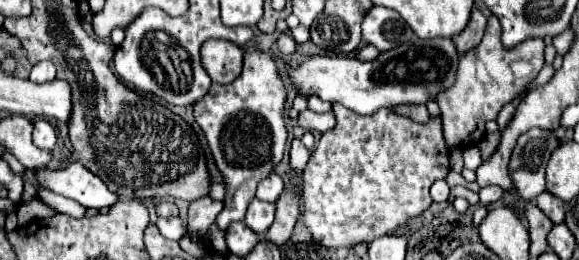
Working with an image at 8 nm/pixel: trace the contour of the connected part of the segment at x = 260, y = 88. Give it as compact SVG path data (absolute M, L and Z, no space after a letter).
M257 48L245 50L245 64L239 78L231 84L213 84L203 100L195 104L195 120L207 136L219 172L225 176L225 208L215 224L225 232L231 222L245 218L249 202L255 198L257 184L281 162L287 130L283 122L285 86L275 60Z

